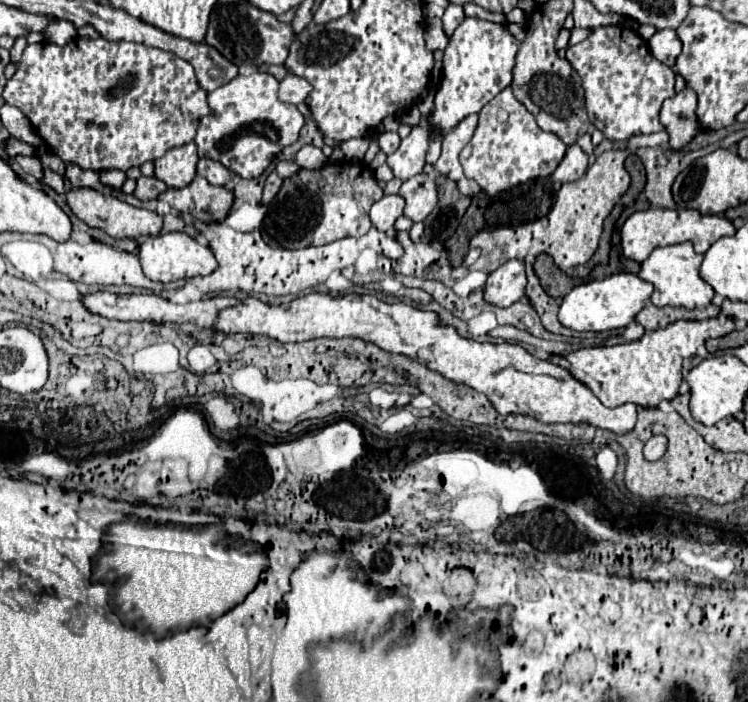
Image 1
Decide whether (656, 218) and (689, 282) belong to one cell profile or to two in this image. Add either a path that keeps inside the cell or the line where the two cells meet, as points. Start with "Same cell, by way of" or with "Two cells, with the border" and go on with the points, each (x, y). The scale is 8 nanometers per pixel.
Two cells, with the border (646, 259), (649, 258), (649, 255), (657, 247), (676, 245), (686, 243), (687, 241), (693, 244), (694, 250), (697, 253), (704, 254)

